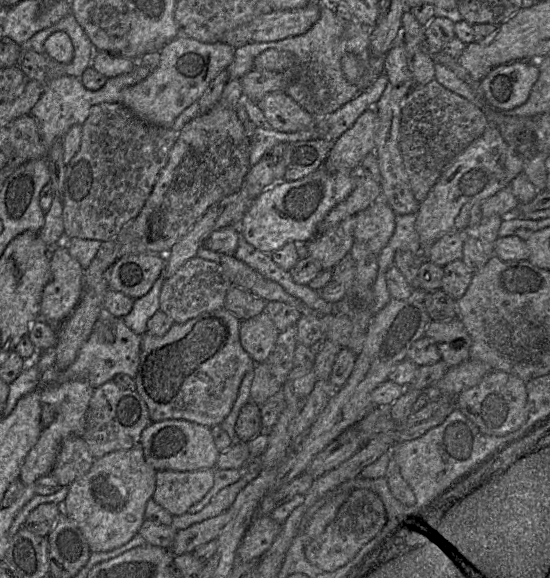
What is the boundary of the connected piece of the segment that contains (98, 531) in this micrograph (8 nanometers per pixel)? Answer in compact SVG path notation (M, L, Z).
M138 444L130 449L113 451L95 459L90 470L67 487L62 512L77 525L91 553L116 549L137 535L144 521L145 505L155 487L155 473L156 471L145 462L142 448Z

